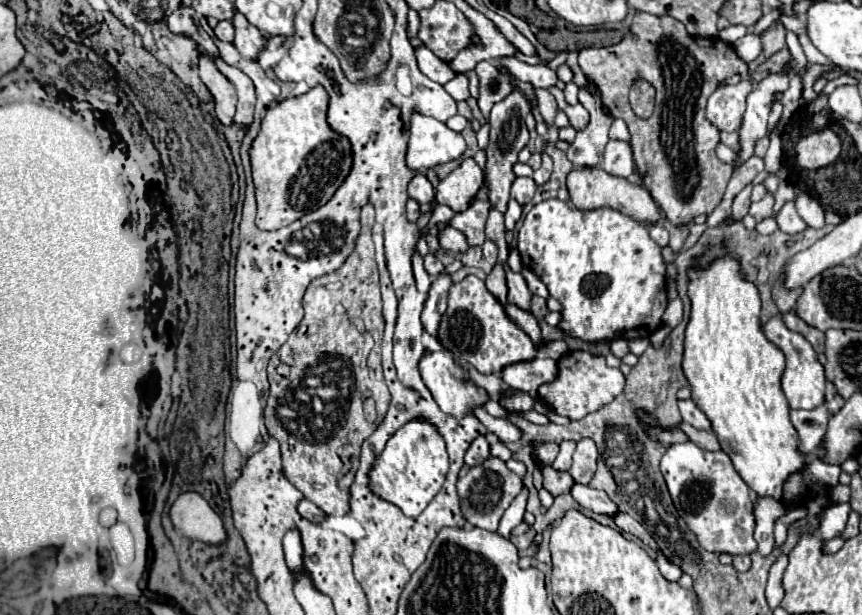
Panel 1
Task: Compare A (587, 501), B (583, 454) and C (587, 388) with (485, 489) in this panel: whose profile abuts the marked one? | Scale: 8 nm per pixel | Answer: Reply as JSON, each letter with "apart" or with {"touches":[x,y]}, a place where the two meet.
{"A":"apart","B":"apart","C":"apart"}

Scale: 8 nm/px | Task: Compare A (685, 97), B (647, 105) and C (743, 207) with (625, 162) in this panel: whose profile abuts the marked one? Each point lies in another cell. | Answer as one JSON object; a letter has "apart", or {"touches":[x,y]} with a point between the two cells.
{"A":{"touches":[632,154]},"B":"apart","C":"apart"}

